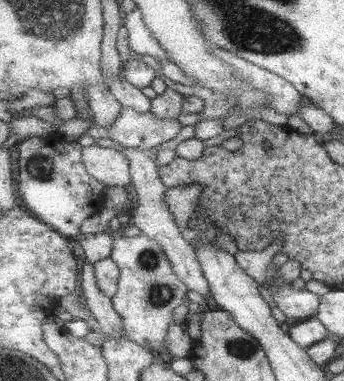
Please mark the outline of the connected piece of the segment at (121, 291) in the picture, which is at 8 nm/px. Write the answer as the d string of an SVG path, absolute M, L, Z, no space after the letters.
M144 233L133 237L116 235L110 256L121 269L113 303L120 318L124 319L124 338L159 354L166 349L168 328L176 307L188 301L188 286L176 275L163 246Z

